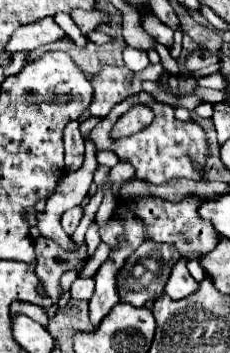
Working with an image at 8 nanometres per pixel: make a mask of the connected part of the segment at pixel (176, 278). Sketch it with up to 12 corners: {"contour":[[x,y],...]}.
{"contour":[[179,259],[165,285],[171,299],[183,299],[199,289],[199,281]]}

